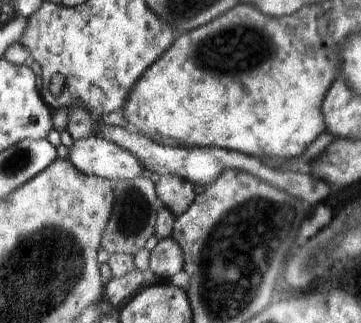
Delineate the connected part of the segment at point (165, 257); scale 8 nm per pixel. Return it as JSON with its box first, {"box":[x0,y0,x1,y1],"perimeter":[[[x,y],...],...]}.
{"box":[150,239,183,280],"perimeter":[[[161,239],[150,252],[150,272],[155,276],[169,280],[175,273],[183,269],[183,251],[172,239]]]}

